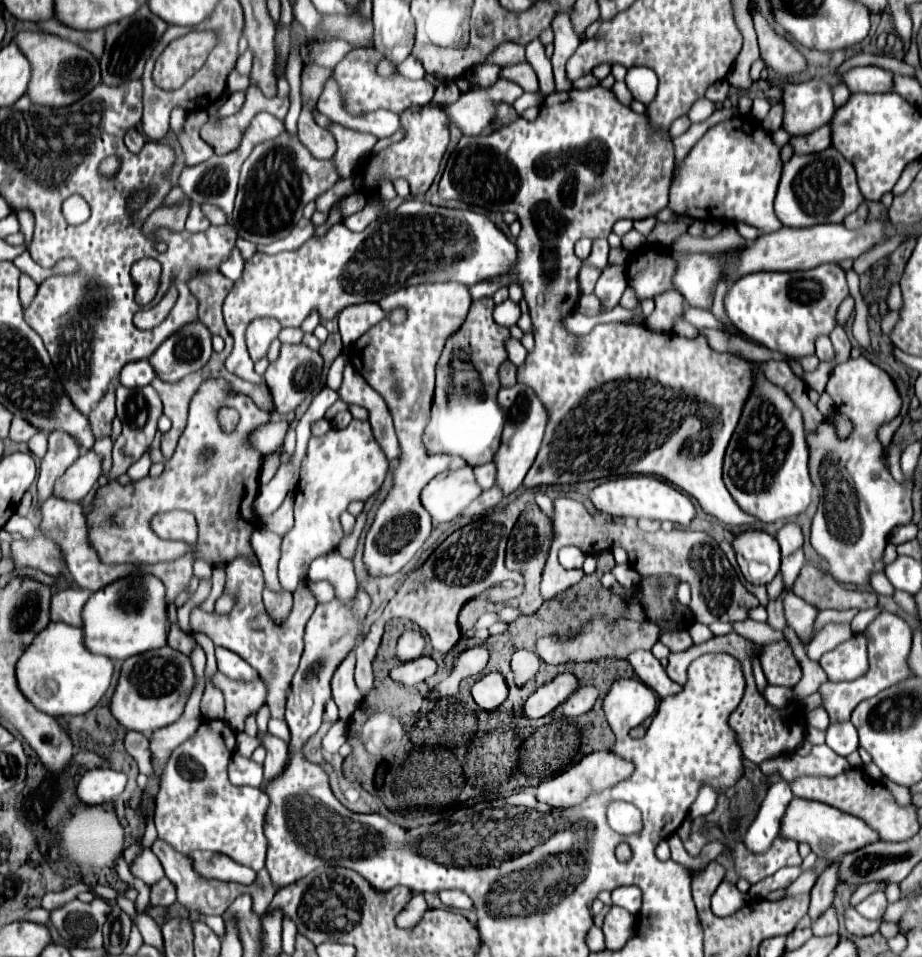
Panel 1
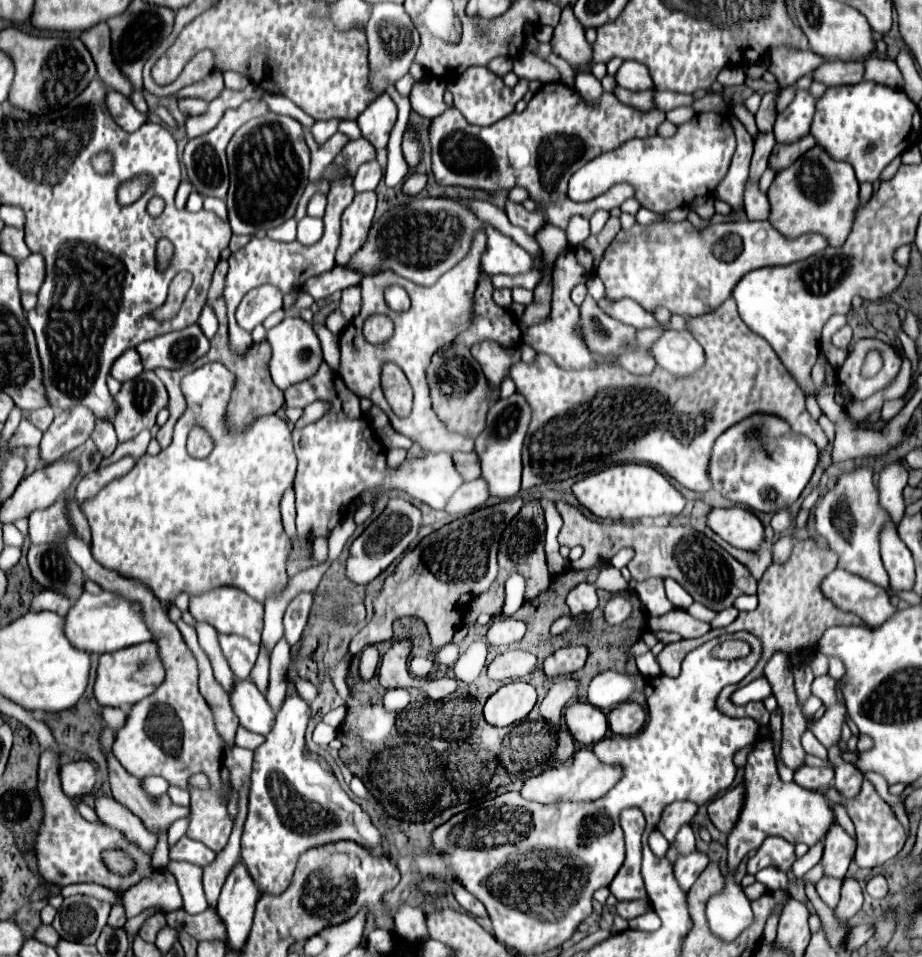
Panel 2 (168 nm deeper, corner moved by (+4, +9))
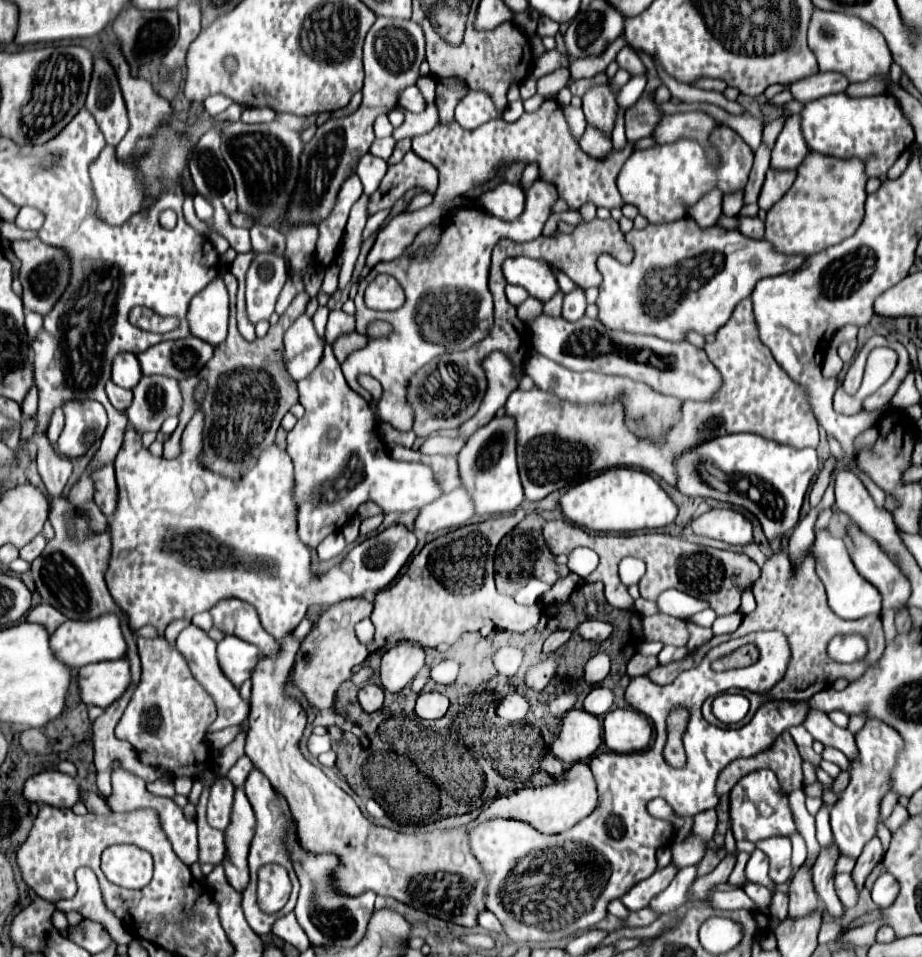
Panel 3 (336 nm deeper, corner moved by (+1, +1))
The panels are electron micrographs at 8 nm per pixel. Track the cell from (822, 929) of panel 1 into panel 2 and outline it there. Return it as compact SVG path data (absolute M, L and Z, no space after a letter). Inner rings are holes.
M822 877L816 883L816 891L820 895L820 899L828 905L828 907L836 907L840 901L840 879L830 879L830 877Z

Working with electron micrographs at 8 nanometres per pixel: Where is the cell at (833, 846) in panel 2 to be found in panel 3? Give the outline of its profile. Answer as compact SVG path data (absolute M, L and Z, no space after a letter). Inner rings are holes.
M865 721L863 729L855 733L855 745L859 753L855 759L851 759L849 785L831 807L831 829L835 845L841 849L841 855L851 857L859 857L867 841L877 833L879 805L891 791L891 769L895 769L899 749L903 749L903 737L899 737L891 725L883 725L883 721Z

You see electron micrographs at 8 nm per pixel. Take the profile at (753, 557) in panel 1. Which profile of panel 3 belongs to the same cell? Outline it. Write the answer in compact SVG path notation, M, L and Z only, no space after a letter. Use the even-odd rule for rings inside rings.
M709 509L691 523L695 535L719 539L731 545L747 545L753 541L753 529L745 515L733 509Z

